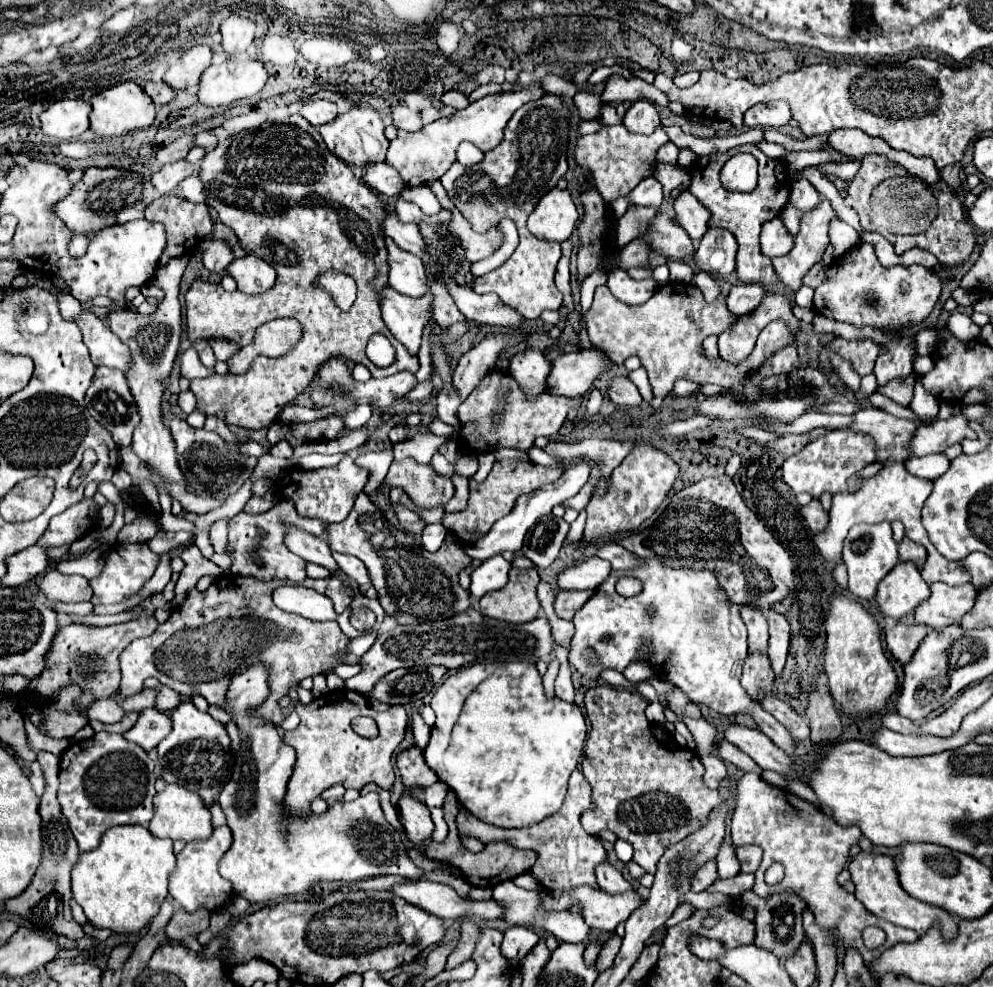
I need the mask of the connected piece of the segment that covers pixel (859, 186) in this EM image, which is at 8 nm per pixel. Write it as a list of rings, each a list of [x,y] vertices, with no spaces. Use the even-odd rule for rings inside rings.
[[[865,155],[865,159],[861,161],[859,173],[847,187],[847,193],[853,199],[851,207],[857,211],[859,223],[865,231],[877,231],[877,225],[869,221],[869,193],[873,193],[873,189],[877,189],[881,181],[885,181],[887,177],[893,177],[892,169],[893,163],[885,157]]]

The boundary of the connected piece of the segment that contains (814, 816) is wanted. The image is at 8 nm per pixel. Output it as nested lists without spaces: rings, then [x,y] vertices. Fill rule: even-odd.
[[[745,773],[737,781],[737,795],[735,795],[735,811],[731,819],[731,839],[733,845],[745,845],[745,843],[755,843],[761,845],[763,849],[763,863],[755,871],[755,882],[752,891],[766,898],[773,892],[794,891],[805,901],[807,909],[815,915],[815,923],[821,929],[827,929],[835,933],[835,945],[837,949],[855,949],[861,957],[863,963],[869,965],[873,959],[879,959],[883,951],[891,949],[897,943],[915,943],[919,941],[919,935],[913,929],[889,925],[887,921],[881,921],[879,917],[873,917],[861,901],[855,899],[855,895],[847,893],[845,889],[839,887],[837,883],[837,873],[847,865],[849,861],[849,849],[859,843],[863,837],[861,829],[857,827],[843,827],[829,817],[825,817],[819,809],[809,805],[807,801],[795,797],[789,791],[777,789],[769,783],[765,783],[759,775],[755,773]],[[773,863],[783,863],[785,876],[778,885],[767,885],[763,881],[763,873],[769,865]],[[875,925],[881,927],[887,933],[887,941],[883,947],[869,951],[863,945],[861,933],[865,927]]]

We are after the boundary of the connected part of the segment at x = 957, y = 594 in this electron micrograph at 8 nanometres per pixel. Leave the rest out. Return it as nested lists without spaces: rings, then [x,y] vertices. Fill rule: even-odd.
[[[933,583],[931,597],[915,609],[915,623],[929,625],[933,629],[943,629],[955,625],[973,607],[977,589],[969,583],[963,587],[949,587],[945,583]]]

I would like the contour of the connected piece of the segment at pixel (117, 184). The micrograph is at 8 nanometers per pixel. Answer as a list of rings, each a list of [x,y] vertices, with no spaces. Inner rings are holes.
[[[115,167],[87,169],[83,179],[79,183],[75,183],[69,197],[59,201],[59,205],[57,205],[57,215],[65,221],[65,225],[69,225],[69,229],[73,229],[77,233],[69,245],[69,255],[81,257],[85,253],[83,231],[93,231],[93,229],[105,227],[105,225],[143,219],[145,207],[153,201],[151,193],[153,193],[151,181],[145,181],[139,173],[133,173],[133,171],[123,173],[123,169],[115,169]]]

